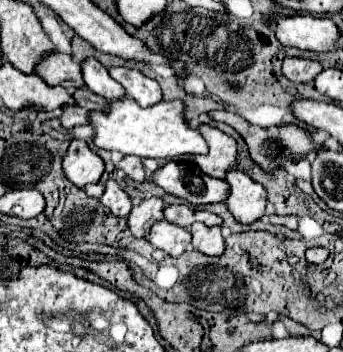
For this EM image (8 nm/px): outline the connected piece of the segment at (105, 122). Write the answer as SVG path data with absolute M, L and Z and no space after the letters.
M132 98L110 100L106 110L88 112L88 124L94 130L94 144L104 150L118 150L122 154L134 154L140 158L176 158L182 154L206 154L208 146L200 132L192 126L186 126L182 114L182 102L160 102L148 108L136 106Z

